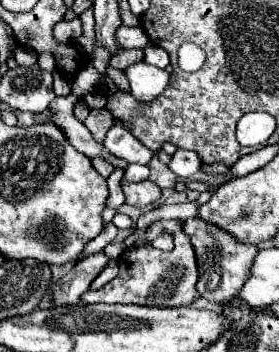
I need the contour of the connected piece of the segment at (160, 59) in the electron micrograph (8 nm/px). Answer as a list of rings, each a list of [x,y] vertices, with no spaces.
[[[152,42],[144,48],[144,60],[146,60],[148,64],[158,66],[158,68],[166,68],[166,66],[170,64],[168,52],[166,52],[164,48],[160,48],[160,46],[156,46],[156,44],[152,44]]]

